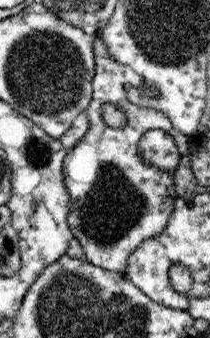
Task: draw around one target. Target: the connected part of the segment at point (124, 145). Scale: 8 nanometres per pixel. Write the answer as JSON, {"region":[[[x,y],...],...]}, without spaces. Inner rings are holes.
{"region":[[[100,36],[94,38],[95,72],[91,81],[93,89],[92,99],[88,110],[90,129],[88,133],[72,147],[63,161],[62,174],[64,174],[64,186],[70,194],[71,202],[67,220],[71,227],[73,237],[78,239],[82,250],[86,254],[87,261],[92,265],[107,269],[108,271],[124,272],[128,259],[136,252],[140,245],[148,239],[156,239],[164,227],[168,225],[170,213],[174,209],[174,200],[178,197],[175,191],[175,182],[171,173],[160,171],[154,164],[144,162],[139,153],[139,142],[144,133],[151,130],[170,131],[172,123],[160,111],[142,108],[128,101],[127,91],[136,88],[140,83],[138,75],[130,66],[124,65],[112,58],[104,46],[104,40]],[[102,104],[112,104],[126,114],[127,125],[124,128],[114,129],[104,124],[102,120]]]}

